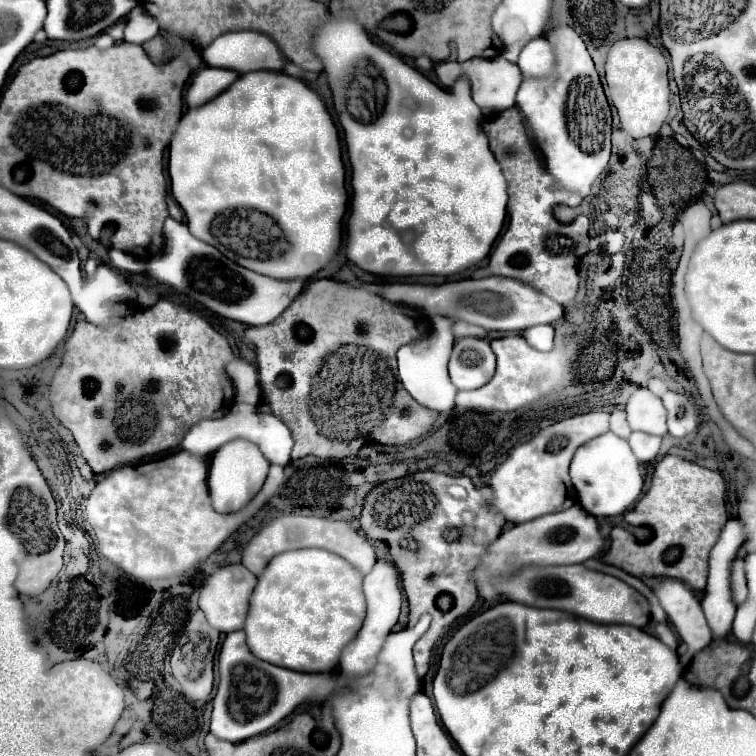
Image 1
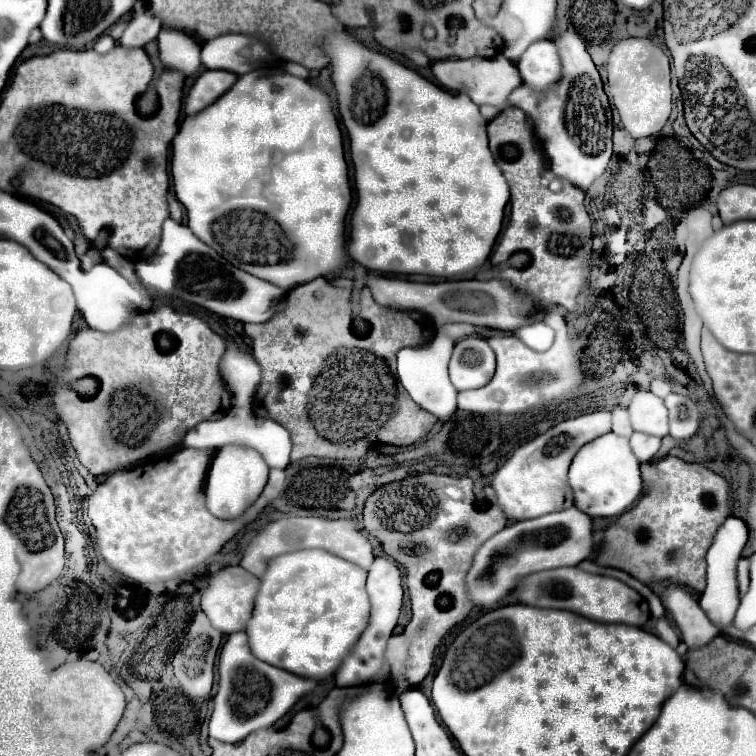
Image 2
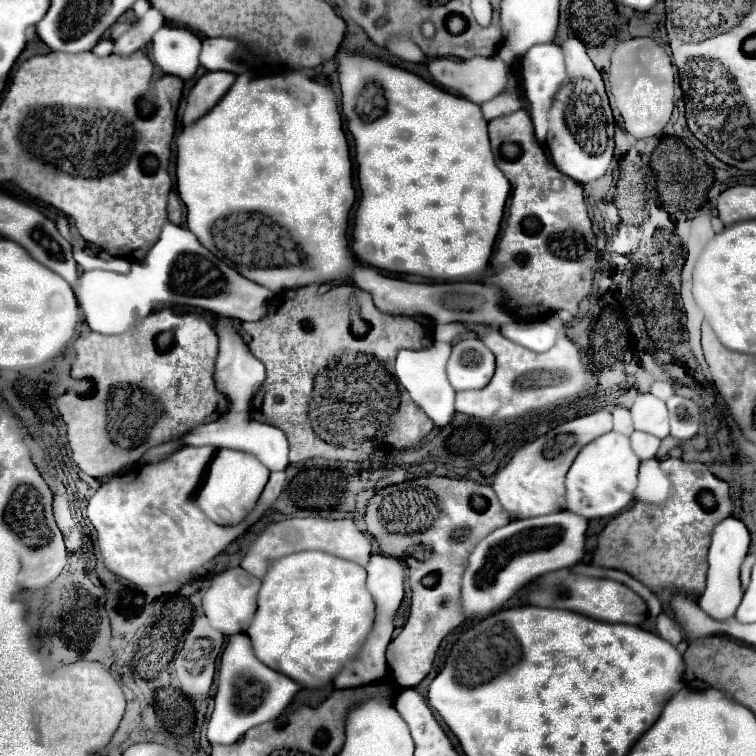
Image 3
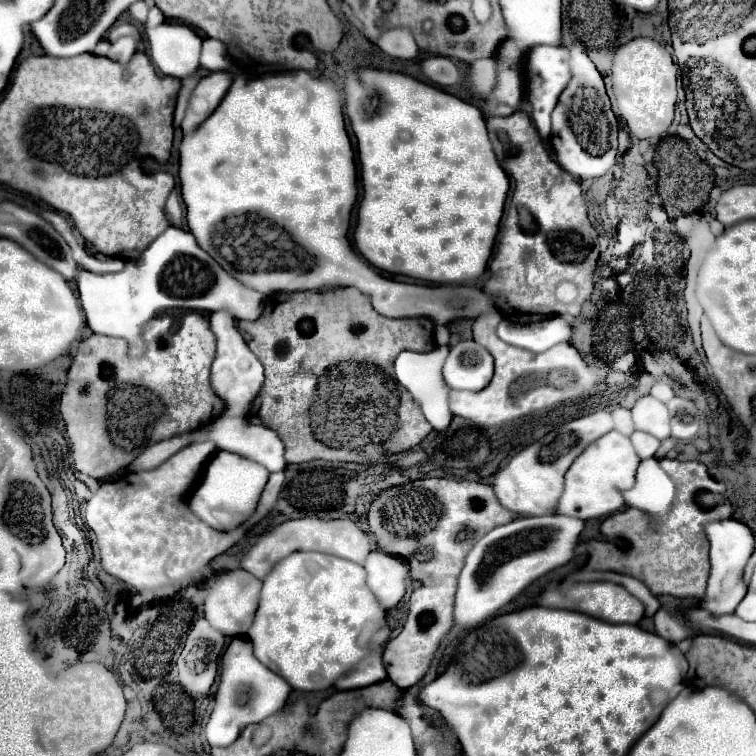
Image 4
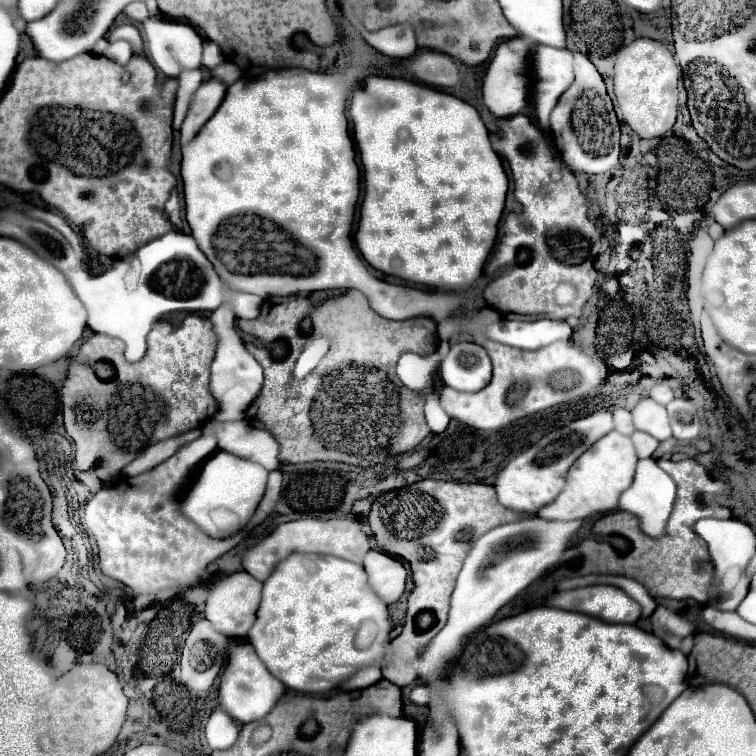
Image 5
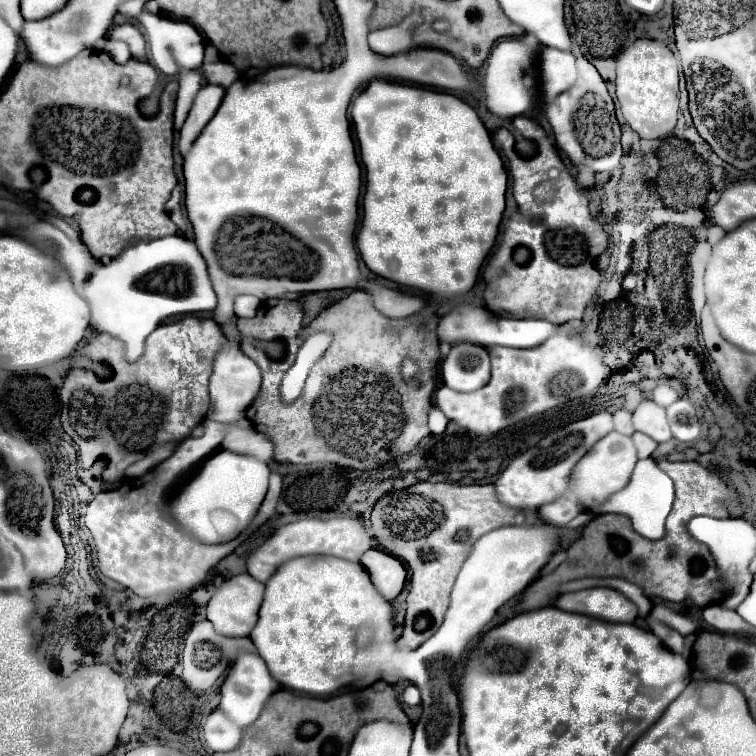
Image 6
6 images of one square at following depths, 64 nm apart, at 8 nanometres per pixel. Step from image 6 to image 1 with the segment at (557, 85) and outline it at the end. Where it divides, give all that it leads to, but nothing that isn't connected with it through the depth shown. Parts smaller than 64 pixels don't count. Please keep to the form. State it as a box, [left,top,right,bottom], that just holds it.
[518,38,552,76]

